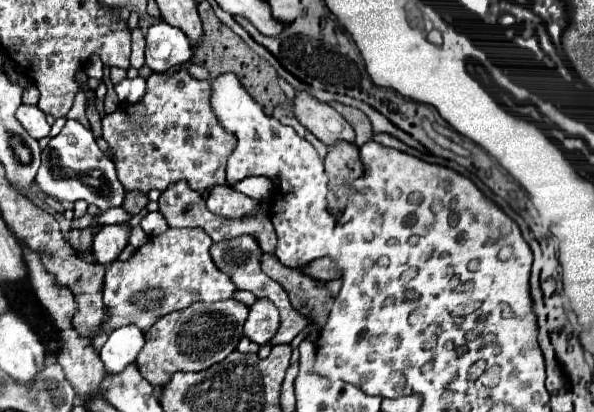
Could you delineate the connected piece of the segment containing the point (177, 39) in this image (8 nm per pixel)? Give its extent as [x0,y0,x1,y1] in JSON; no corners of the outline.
[145,21,191,73]

